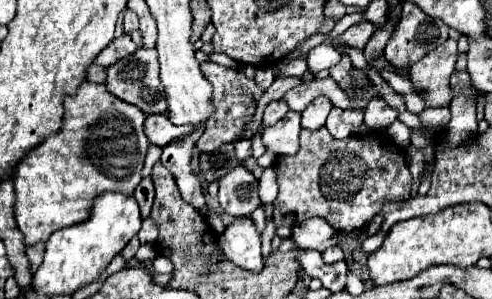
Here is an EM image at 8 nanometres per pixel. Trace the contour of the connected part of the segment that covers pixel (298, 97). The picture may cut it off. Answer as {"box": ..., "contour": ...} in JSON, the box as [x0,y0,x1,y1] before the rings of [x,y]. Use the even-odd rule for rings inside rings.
{"box":[284,77,378,111],"contour":[[[332,77],[328,79],[312,79],[312,81],[302,81],[300,85],[296,85],[294,89],[286,91],[284,93],[284,101],[286,105],[292,109],[292,111],[302,111],[314,97],[318,95],[324,95],[332,101],[334,107],[340,107],[340,109],[360,109],[364,107],[372,97],[378,95],[378,91],[374,89],[372,93],[364,93],[362,97],[358,97],[356,101],[352,101],[338,85]]]}

